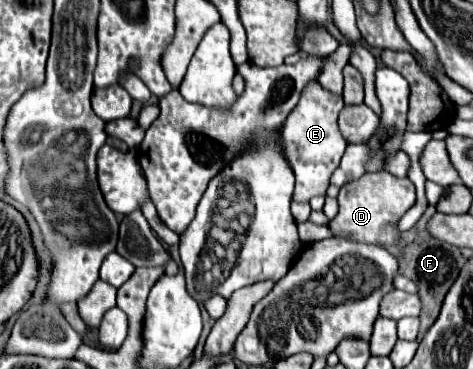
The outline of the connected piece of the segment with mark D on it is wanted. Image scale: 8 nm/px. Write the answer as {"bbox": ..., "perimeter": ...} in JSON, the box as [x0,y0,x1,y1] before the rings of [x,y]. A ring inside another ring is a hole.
{"bbox":[330,173,416,245],"perimeter":[[[374,173],[348,183],[338,193],[340,211],[330,221],[330,229],[336,237],[348,237],[374,245],[396,245],[398,229],[394,223],[416,203],[416,189],[410,179],[398,179],[390,173]]]}

